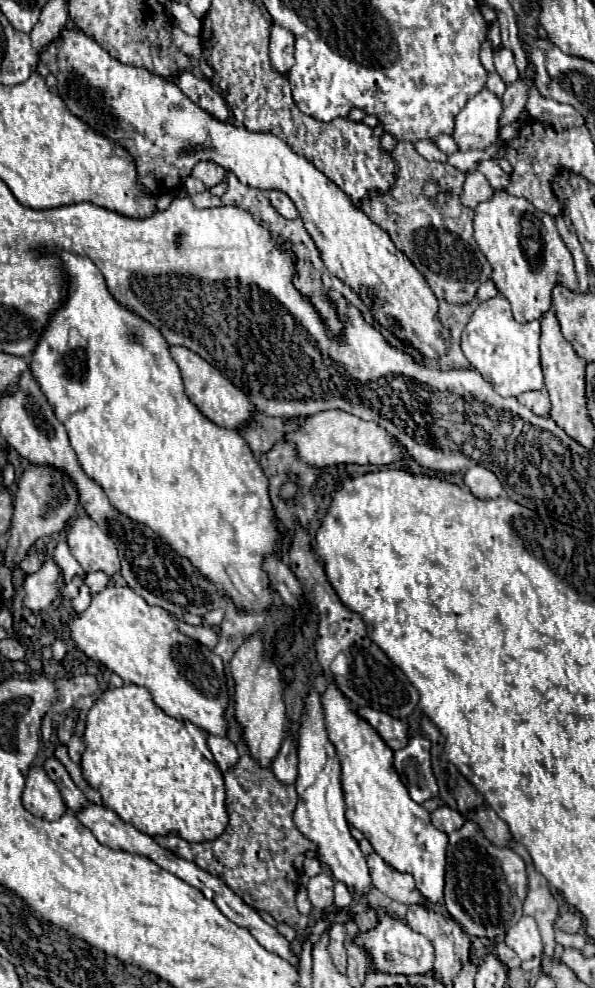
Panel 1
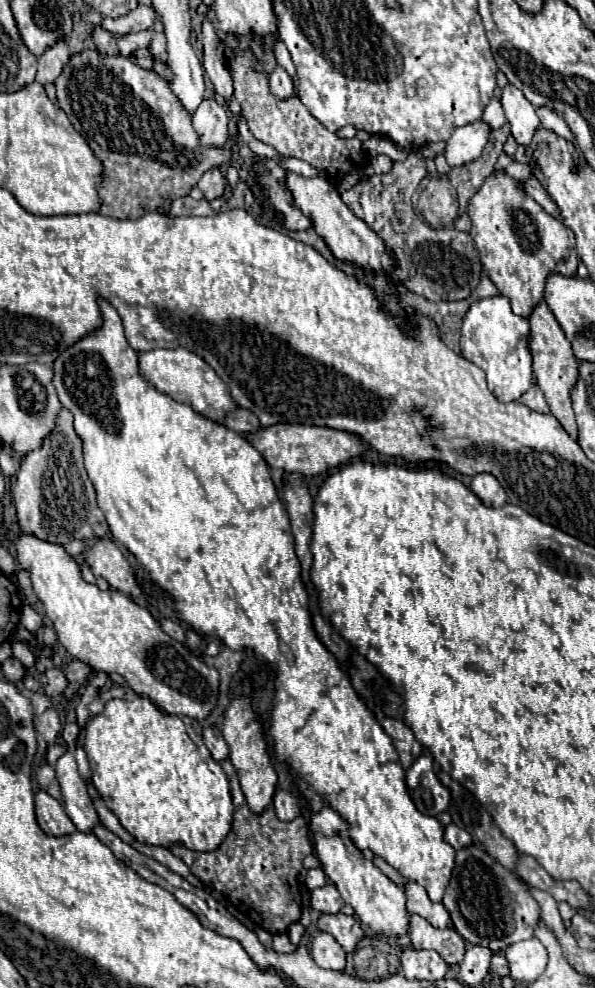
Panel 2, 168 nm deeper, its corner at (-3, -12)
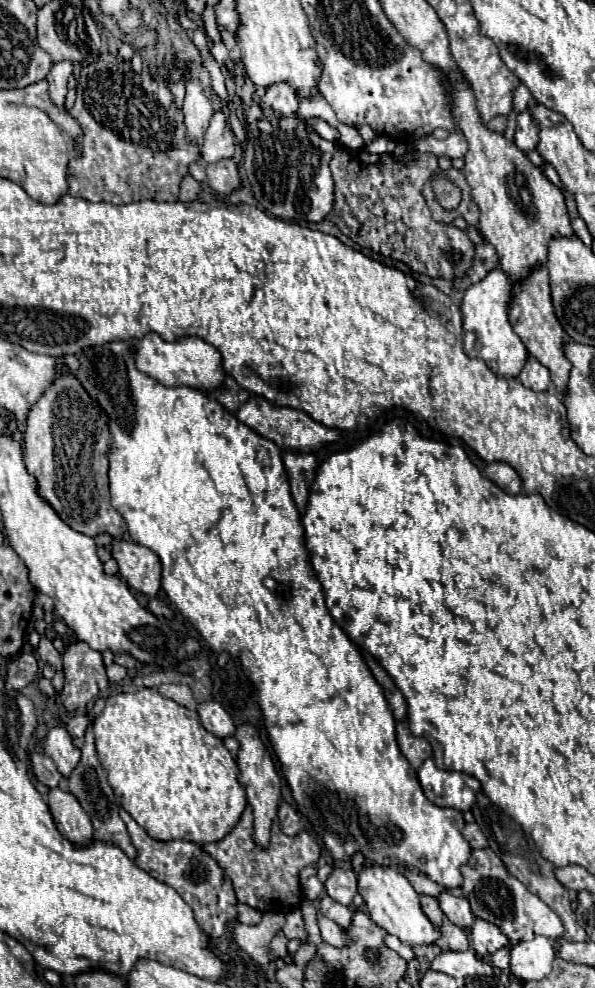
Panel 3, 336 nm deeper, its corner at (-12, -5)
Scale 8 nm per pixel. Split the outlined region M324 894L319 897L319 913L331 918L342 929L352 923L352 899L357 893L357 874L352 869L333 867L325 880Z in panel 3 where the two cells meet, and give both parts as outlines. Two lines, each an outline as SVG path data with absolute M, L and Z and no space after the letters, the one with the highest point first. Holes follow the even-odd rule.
M333 867L332 872L330 873L330 877L325 880L324 883L325 891L324 894L336 900L336 902L352 907L353 902L352 899L354 898L355 894L357 893L357 874L352 869L346 868L335 868Z
M325 894L317 902L319 913L331 918L342 929L348 929L352 923L352 907L344 906Z

